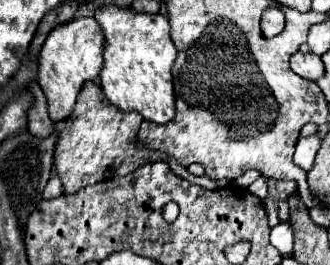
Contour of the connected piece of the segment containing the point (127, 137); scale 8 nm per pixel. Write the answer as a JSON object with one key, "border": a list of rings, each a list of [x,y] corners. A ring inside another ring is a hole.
{"border":[[[87,82],[77,98],[73,112],[69,114],[69,118],[61,124],[61,130],[57,132],[53,168],[63,184],[63,192],[75,194],[77,190],[85,186],[101,182],[107,178],[107,170],[115,170],[117,176],[125,176],[133,172],[137,166],[143,166],[145,162],[155,162],[155,160],[165,160],[177,176],[187,178],[193,184],[209,190],[217,189],[217,182],[207,175],[194,176],[185,166],[175,162],[167,152],[151,152],[141,142],[137,142],[137,132],[139,132],[141,122],[143,118],[137,112],[129,112],[129,114],[119,112],[113,104],[107,102],[107,98],[103,96],[97,84]]]}

